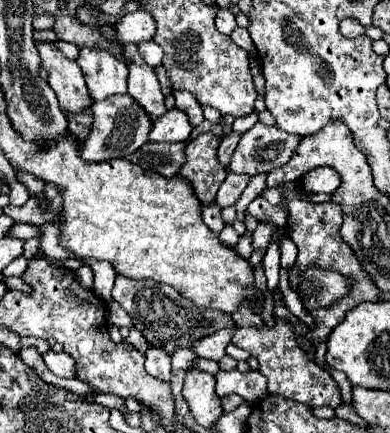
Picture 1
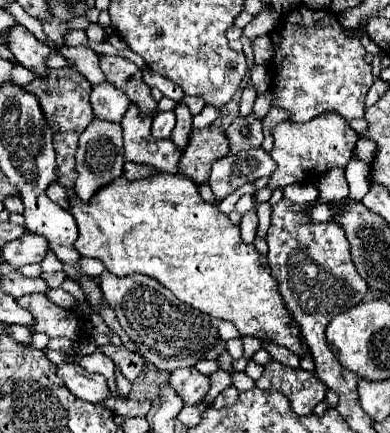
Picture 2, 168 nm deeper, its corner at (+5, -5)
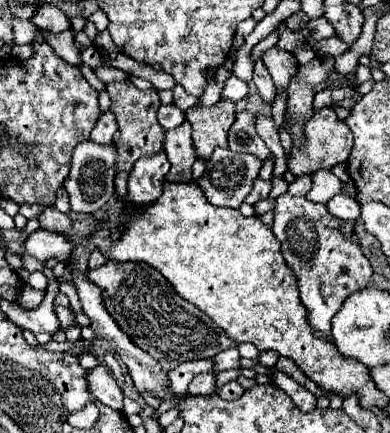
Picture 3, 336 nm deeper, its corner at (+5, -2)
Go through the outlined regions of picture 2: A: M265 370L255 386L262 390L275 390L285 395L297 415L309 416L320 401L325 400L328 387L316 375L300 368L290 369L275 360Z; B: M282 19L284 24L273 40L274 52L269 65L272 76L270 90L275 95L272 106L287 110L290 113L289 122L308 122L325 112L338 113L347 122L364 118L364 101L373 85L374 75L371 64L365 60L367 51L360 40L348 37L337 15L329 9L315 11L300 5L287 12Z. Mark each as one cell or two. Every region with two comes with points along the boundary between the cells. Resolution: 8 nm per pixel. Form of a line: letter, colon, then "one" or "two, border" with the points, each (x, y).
A: one
B: one

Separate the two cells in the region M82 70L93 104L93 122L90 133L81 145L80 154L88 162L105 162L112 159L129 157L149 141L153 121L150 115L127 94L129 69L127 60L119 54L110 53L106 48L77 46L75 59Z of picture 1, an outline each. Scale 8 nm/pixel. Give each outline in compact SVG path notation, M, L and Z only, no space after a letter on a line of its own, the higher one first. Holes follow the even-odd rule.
M77 46L75 59L82 70L92 101L102 101L115 94L127 93L127 60L106 48Z
M127 93L115 94L102 101L93 101L91 106L93 122L90 133L81 145L80 154L88 162L105 162L129 157L149 141L153 121L150 115Z

